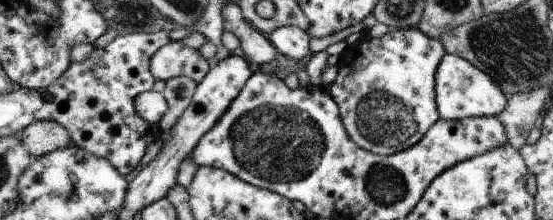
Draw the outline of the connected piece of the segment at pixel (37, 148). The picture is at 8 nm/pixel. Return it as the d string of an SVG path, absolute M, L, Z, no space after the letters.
M35 121L19 132L19 139L33 160L69 147L73 141L66 127L55 121Z

